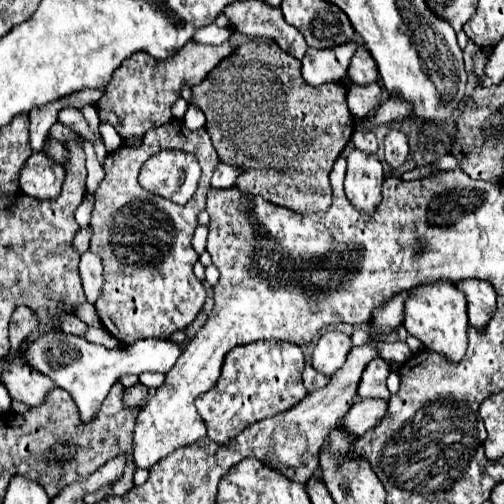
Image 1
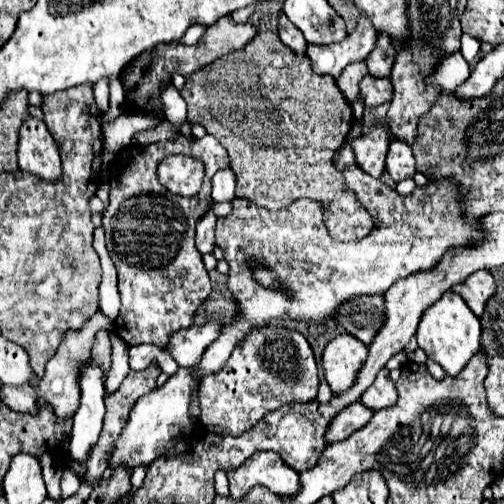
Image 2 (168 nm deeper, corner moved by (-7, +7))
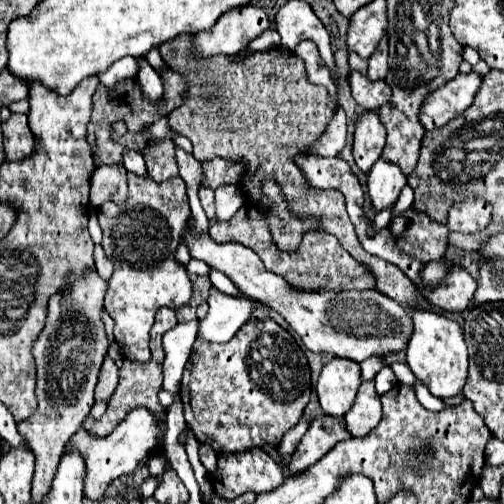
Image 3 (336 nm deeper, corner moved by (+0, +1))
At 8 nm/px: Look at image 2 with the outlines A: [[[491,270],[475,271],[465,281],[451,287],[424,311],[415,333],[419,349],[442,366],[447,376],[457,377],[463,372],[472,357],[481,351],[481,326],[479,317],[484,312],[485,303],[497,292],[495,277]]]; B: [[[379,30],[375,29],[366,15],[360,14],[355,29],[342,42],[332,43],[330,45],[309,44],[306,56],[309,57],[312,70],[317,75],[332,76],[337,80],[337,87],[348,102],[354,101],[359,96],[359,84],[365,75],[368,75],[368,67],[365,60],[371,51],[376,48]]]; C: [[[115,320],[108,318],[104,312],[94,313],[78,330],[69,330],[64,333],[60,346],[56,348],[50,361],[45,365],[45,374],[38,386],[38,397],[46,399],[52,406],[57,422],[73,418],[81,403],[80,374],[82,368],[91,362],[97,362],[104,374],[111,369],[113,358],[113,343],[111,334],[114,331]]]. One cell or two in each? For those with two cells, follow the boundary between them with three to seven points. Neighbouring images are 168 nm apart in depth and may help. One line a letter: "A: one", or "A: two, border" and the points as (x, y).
A: two, border (450, 292), (455, 292), (478, 318)
B: two, border (364, 61), (357, 60), (350, 63), (339, 75), (338, 80)
C: two, border (111, 331), (102, 329), (94, 337), (92, 345), (93, 361)

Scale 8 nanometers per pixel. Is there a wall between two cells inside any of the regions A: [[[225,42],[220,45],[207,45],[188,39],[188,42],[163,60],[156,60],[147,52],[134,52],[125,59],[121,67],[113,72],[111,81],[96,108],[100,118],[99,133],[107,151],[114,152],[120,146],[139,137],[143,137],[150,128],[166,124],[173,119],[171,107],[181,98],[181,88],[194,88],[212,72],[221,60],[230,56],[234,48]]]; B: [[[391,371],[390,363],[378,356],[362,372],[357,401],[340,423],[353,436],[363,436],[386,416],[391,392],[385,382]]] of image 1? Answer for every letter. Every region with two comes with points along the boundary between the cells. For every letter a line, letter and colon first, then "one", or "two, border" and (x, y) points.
A: two, border (100, 123), (106, 122), (115, 131), (120, 137), (120, 145)
B: two, border (358, 398), (378, 397), (387, 401)

